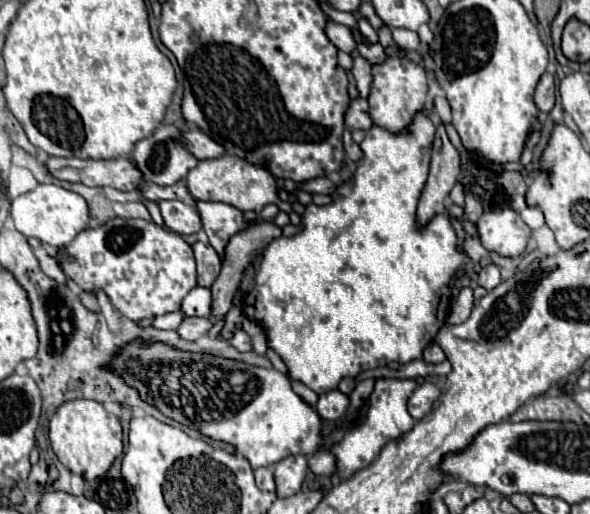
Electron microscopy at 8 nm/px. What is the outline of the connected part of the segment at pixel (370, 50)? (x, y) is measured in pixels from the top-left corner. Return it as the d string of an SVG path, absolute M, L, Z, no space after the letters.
M353 32L353 36L357 40L357 50L365 60L369 60L371 64L377 64L377 62L385 60L385 50L383 50L383 46L379 42L377 44L367 44L367 42L363 42L359 32Z

